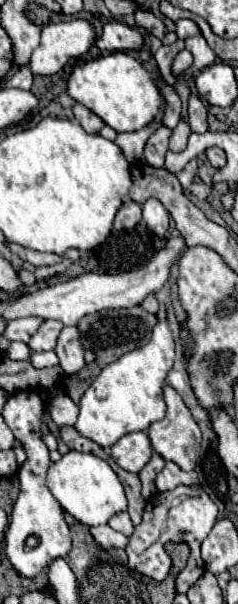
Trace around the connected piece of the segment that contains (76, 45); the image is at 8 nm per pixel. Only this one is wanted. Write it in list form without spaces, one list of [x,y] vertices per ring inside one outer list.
[[[84,19],[68,23],[48,23],[42,27],[40,45],[32,51],[30,69],[38,75],[54,75],[68,65],[70,59],[78,59],[88,53],[96,33]]]

